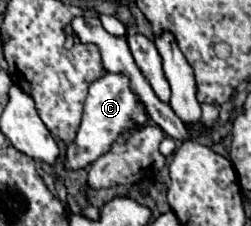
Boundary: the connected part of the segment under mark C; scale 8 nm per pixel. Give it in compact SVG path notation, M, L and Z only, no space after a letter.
M104 74L102 78L94 80L90 84L88 98L84 102L84 114L80 128L76 132L76 138L66 146L64 156L64 168L70 172L82 170L90 164L94 164L100 156L104 156L110 146L116 142L116 138L130 130L134 124L146 124L148 116L144 112L144 106L138 102L134 92L128 86L128 78L122 74Z

